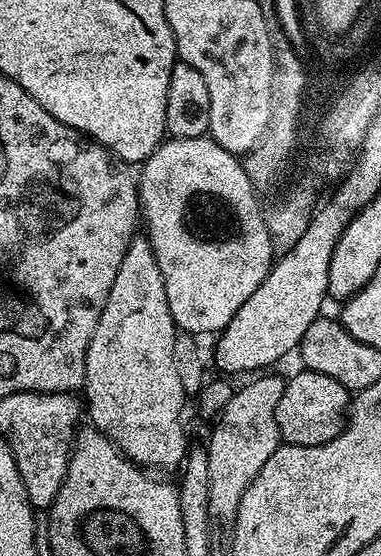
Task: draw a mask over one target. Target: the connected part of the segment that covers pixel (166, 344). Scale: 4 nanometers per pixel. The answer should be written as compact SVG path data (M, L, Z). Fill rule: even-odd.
M134 237L127 248L127 256L123 256L123 264L119 264L115 284L111 284L107 304L103 304L99 324L95 324L95 332L89 341L83 402L91 425L110 438L131 461L153 472L176 471L187 457L185 426L181 423L181 405L187 401L187 395L181 377L175 373L178 333L167 304L167 288L163 284L163 272L159 272L159 264L155 260L155 252L148 237Z

